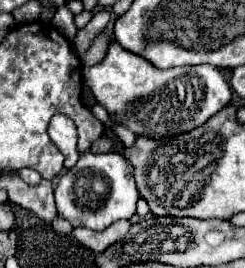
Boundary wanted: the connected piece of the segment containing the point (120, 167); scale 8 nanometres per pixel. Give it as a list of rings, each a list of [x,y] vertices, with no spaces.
[[[83,152],[75,164],[69,168],[55,188],[57,212],[65,220],[73,224],[73,228],[89,228],[89,230],[105,230],[113,222],[121,218],[131,218],[135,214],[135,206],[139,200],[139,190],[135,184],[131,162],[119,152],[93,154]]]

